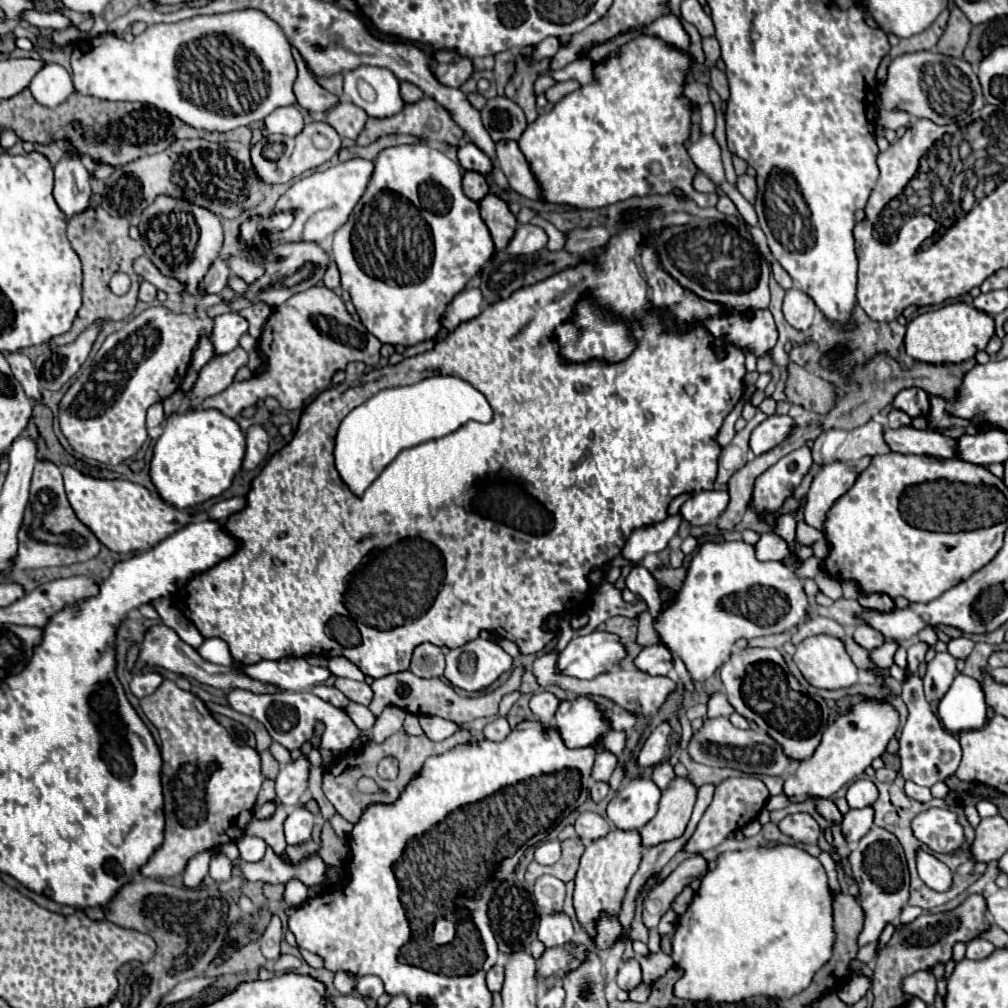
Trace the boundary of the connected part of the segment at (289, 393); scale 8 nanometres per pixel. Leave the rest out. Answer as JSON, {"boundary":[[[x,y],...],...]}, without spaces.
{"boundary":[[[311,286],[273,308],[257,340],[257,350],[267,362],[265,370],[253,374],[249,380],[233,382],[223,392],[205,398],[205,410],[215,408],[229,418],[237,418],[243,408],[255,406],[257,400],[267,396],[279,400],[285,410],[301,408],[305,400],[327,390],[331,386],[331,376],[337,370],[345,370],[351,360],[369,366],[377,364],[381,342],[373,338],[361,322],[347,314],[343,300],[333,290],[327,286]]]}

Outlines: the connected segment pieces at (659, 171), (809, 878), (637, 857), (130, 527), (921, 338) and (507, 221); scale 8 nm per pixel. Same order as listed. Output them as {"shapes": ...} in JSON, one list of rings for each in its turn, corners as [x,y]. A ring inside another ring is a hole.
{"shapes":[[[[643,34],[629,46],[611,52],[601,64],[595,64],[593,72],[599,84],[581,86],[557,102],[553,110],[527,124],[519,138],[519,148],[539,182],[541,200],[585,210],[603,208],[629,196],[667,194],[671,190],[681,190],[695,198],[699,206],[713,206],[717,196],[713,202],[709,202],[693,188],[693,176],[699,170],[689,158],[685,146],[693,120],[693,110],[689,108],[691,102],[681,96],[689,66],[691,58],[687,52],[671,48],[669,44],[661,42],[661,38]]],[[[775,846],[775,848],[749,848],[749,850],[731,850],[719,856],[717,868],[711,870],[703,880],[701,888],[695,894],[689,910],[679,916],[679,926],[673,938],[673,952],[671,958],[677,966],[685,970],[683,978],[675,984],[675,994],[685,1000],[715,1000],[715,1002],[741,1002],[749,996],[771,996],[771,998],[791,998],[793,994],[799,994],[803,988],[809,986],[813,974],[831,958],[831,948],[835,942],[833,934],[833,896],[829,898],[829,886],[827,886],[827,874],[821,862],[807,852],[795,848],[795,846]]],[[[613,828],[605,838],[593,840],[587,844],[581,864],[575,876],[575,894],[573,894],[573,906],[579,924],[587,932],[589,938],[595,938],[597,934],[597,920],[601,912],[607,916],[617,918],[621,910],[621,902],[625,896],[625,890],[629,886],[631,876],[637,872],[639,862],[643,856],[643,846],[641,846],[641,836],[639,832],[625,832]]],[[[63,466],[63,478],[65,478],[65,492],[67,498],[81,522],[97,534],[99,542],[105,544],[113,552],[129,554],[137,550],[149,550],[173,532],[181,530],[189,522],[193,522],[197,516],[205,518],[207,514],[191,514],[181,512],[169,504],[165,504],[161,498],[153,496],[145,486],[129,482],[129,480],[99,480],[81,474],[79,470],[71,466]]],[[[965,302],[947,304],[939,310],[917,316],[907,324],[905,352],[913,360],[925,362],[925,364],[949,364],[949,362],[959,364],[963,360],[973,358],[979,350],[985,350],[993,334],[995,334],[993,318],[987,316],[985,312],[979,312],[977,308]]],[[[487,194],[481,202],[479,202],[483,220],[491,232],[491,238],[495,242],[497,250],[503,250],[509,240],[515,234],[515,226],[517,226],[517,218],[511,214],[507,202],[503,202],[499,196],[495,194]]]]}

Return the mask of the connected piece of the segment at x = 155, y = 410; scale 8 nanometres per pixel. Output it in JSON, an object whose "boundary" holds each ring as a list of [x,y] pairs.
{"boundary":[[[157,402],[157,404],[153,404],[153,406],[147,410],[147,426],[153,428],[153,426],[157,426],[161,420],[163,420],[163,404]]]}

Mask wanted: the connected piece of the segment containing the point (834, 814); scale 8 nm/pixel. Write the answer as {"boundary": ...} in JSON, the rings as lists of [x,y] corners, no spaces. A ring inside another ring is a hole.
{"boundary":[[[815,798],[813,800],[815,804],[817,804],[817,810],[829,820],[829,822],[841,822],[841,814],[839,814],[839,810],[837,810],[837,806],[831,802],[831,800],[823,800],[823,798]]]}

